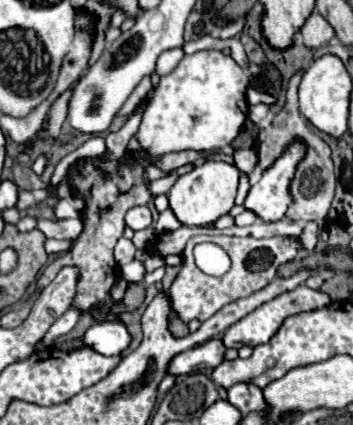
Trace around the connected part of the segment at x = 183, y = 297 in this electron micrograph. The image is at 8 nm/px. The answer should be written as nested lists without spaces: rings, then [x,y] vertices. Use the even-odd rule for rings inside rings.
[[[198,235],[198,237],[192,237],[182,253],[182,269],[178,273],[178,277],[174,279],[172,287],[168,289],[168,295],[172,299],[172,309],[180,315],[180,319],[184,323],[192,321],[192,319],[198,319],[198,321],[206,321],[210,319],[218,309],[222,309],[224,305],[240,299],[240,297],[248,297],[256,291],[260,291],[262,287],[266,287],[272,279],[274,279],[274,273],[276,269],[282,265],[282,263],[288,263],[292,259],[296,259],[296,255],[304,249],[302,241],[296,237],[270,237],[270,239],[254,239],[254,237],[246,237],[246,239],[240,239],[240,237],[220,235],[220,237],[210,237],[210,235]],[[204,241],[212,241],[220,247],[224,247],[232,259],[232,267],[226,275],[222,277],[212,277],[212,275],[206,275],[204,271],[200,271],[194,263],[194,255],[192,255],[192,249],[198,245],[198,243],[204,243]]]

